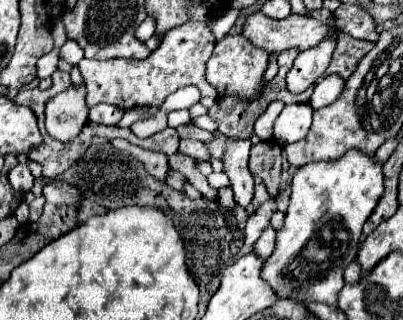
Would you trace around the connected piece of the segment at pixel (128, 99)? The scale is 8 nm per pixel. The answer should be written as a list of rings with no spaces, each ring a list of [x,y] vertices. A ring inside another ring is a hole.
[[[190,20],[174,30],[170,30],[162,44],[146,58],[146,60],[122,60],[122,58],[114,58],[114,60],[80,60],[78,68],[80,74],[84,78],[88,96],[86,102],[88,106],[96,106],[96,104],[112,104],[118,106],[120,110],[132,110],[136,106],[160,106],[164,102],[166,96],[170,96],[172,92],[176,92],[178,88],[184,88],[188,84],[198,86],[200,92],[204,92],[204,96],[218,96],[216,90],[206,82],[204,72],[206,72],[206,62],[212,56],[216,38],[212,34],[212,30],[208,28],[208,22],[204,20]]]

